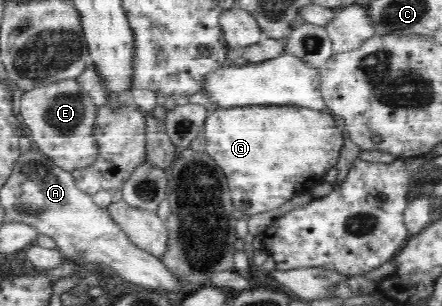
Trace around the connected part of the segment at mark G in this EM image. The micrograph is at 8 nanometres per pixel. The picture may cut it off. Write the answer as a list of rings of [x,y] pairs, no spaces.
[[[296,106],[220,107],[211,110],[206,117],[205,152],[221,167],[233,206],[243,213],[250,216],[264,213],[284,205],[294,196],[310,193],[318,183],[325,183],[328,169],[336,166],[340,145],[344,145],[345,137],[336,126],[332,113],[294,107]]]

